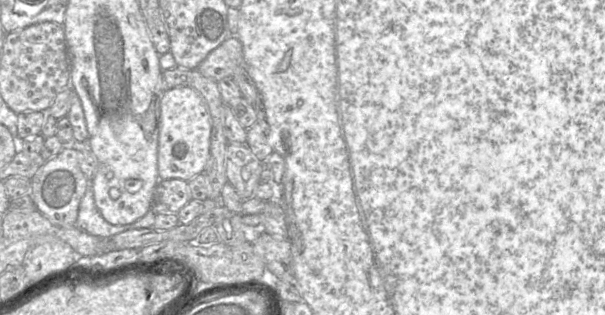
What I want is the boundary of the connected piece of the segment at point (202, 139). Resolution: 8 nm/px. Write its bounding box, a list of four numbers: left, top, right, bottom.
[158,86,211,182]

